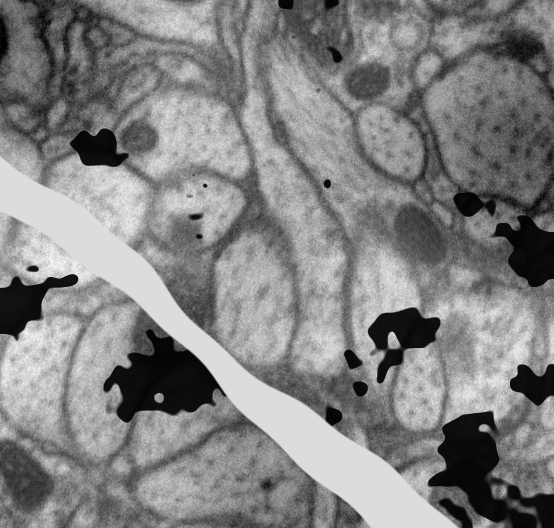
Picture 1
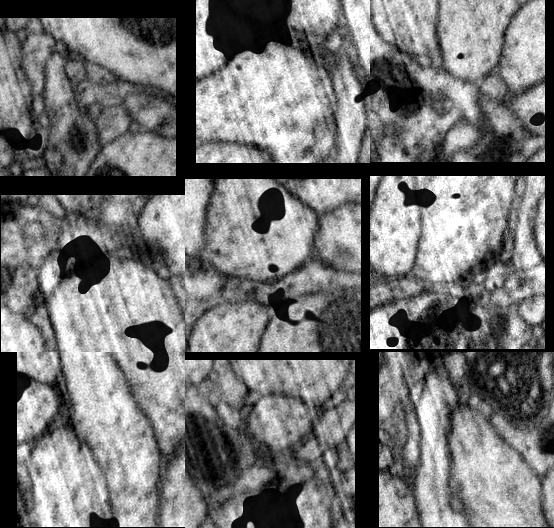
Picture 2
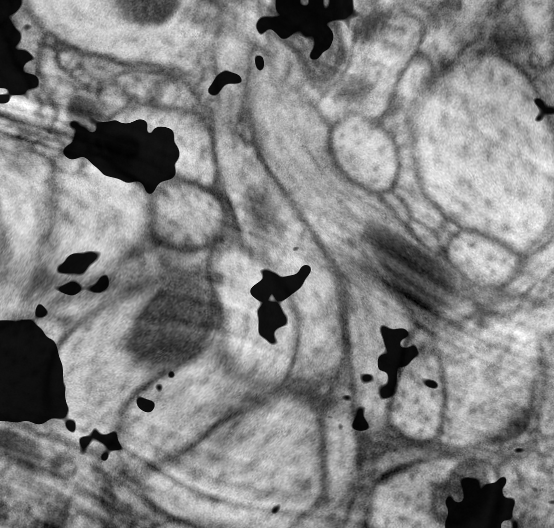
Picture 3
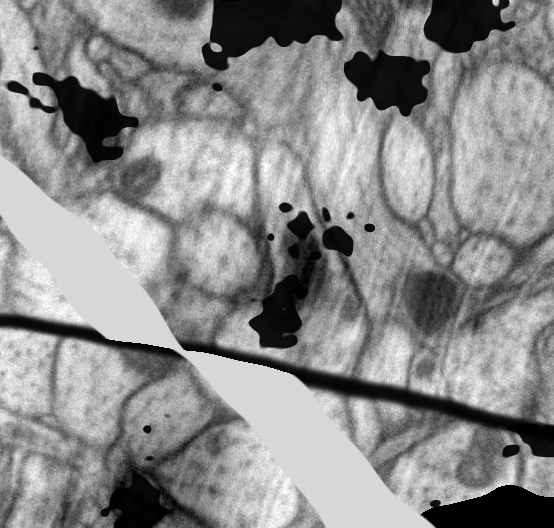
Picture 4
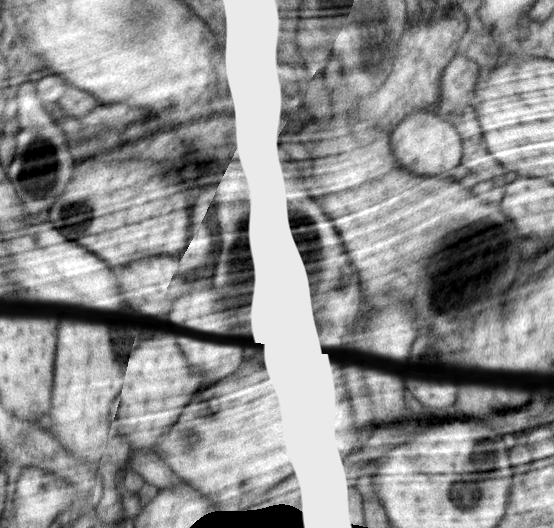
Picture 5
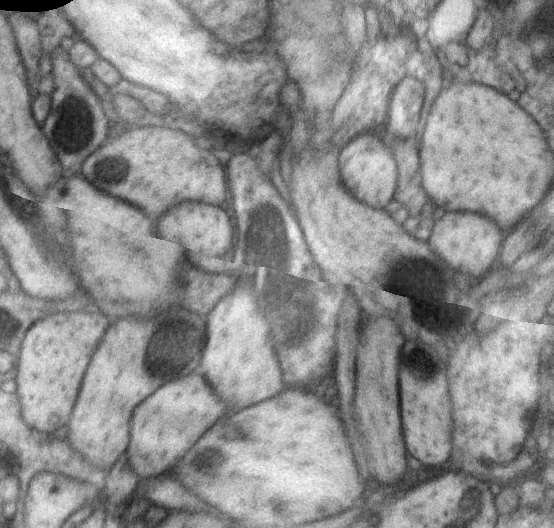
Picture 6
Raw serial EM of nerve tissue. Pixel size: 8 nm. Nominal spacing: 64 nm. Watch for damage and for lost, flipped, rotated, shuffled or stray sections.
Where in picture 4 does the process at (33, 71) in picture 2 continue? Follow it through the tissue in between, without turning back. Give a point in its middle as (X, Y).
(63, 22)

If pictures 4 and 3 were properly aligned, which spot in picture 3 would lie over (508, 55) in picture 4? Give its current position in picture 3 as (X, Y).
(485, 49)

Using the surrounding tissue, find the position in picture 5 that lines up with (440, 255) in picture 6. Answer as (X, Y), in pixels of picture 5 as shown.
(512, 220)

